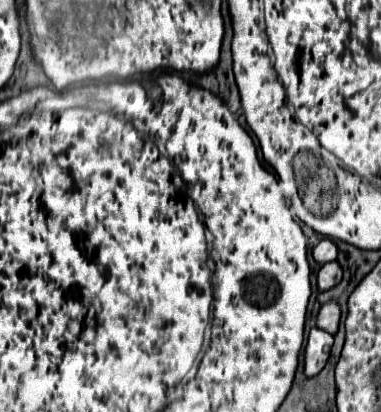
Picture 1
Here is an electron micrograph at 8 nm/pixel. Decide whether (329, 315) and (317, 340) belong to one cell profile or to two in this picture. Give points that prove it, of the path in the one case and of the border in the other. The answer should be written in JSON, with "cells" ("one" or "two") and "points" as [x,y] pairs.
{"cells":"two","points":[[314,326],[316,328],[320,328],[320,330],[323,330],[324,332],[329,332],[331,335],[333,335]]}

